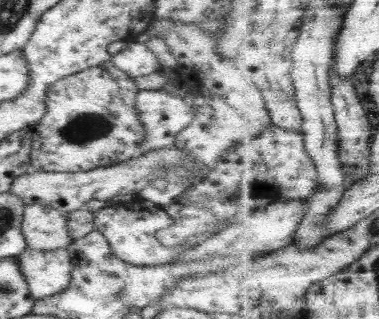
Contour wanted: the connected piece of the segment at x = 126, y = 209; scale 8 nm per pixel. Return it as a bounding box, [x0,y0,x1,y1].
[92,195,212,266]

